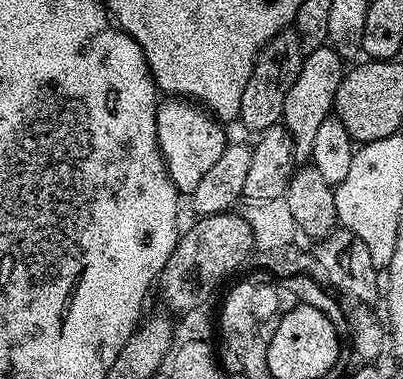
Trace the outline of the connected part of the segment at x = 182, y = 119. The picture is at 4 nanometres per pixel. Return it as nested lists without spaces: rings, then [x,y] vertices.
[[[178,96],[164,97],[156,105],[155,111],[157,112],[157,144],[165,160],[165,168],[180,195],[189,196],[193,188],[197,188],[197,183],[204,178],[205,172],[213,168],[214,162],[229,145],[229,138],[223,131],[226,129],[214,114]]]

